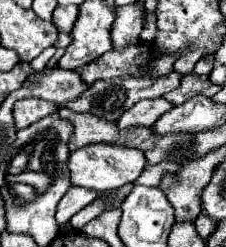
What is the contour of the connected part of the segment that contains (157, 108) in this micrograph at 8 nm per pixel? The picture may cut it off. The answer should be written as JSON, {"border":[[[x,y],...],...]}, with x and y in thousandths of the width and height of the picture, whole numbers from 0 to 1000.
{"border":[[[690,397],[690,405],[628,405],[611,421],[593,421],[575,445],[558,445],[540,462],[540,478],[522,486],[522,518],[549,534],[558,518],[602,518],[602,510],[646,510],[664,518],[726,453],[743,453],[761,429],[726,405],[726,397]]]}

